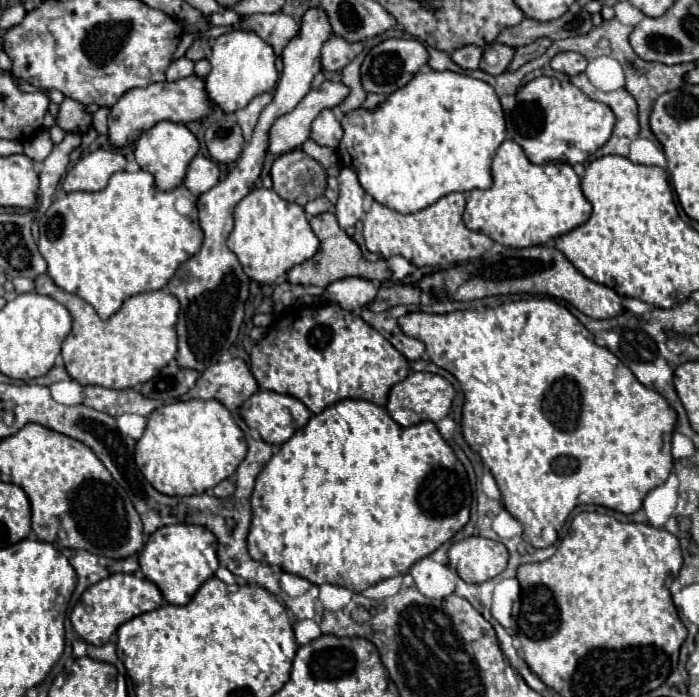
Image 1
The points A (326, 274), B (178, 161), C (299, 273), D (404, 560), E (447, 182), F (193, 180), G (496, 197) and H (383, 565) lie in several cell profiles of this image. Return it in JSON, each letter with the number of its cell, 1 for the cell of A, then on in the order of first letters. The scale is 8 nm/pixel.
{"A":1,"B":2,"C":1,"D":3,"E":4,"F":5,"G":6,"H":3}

